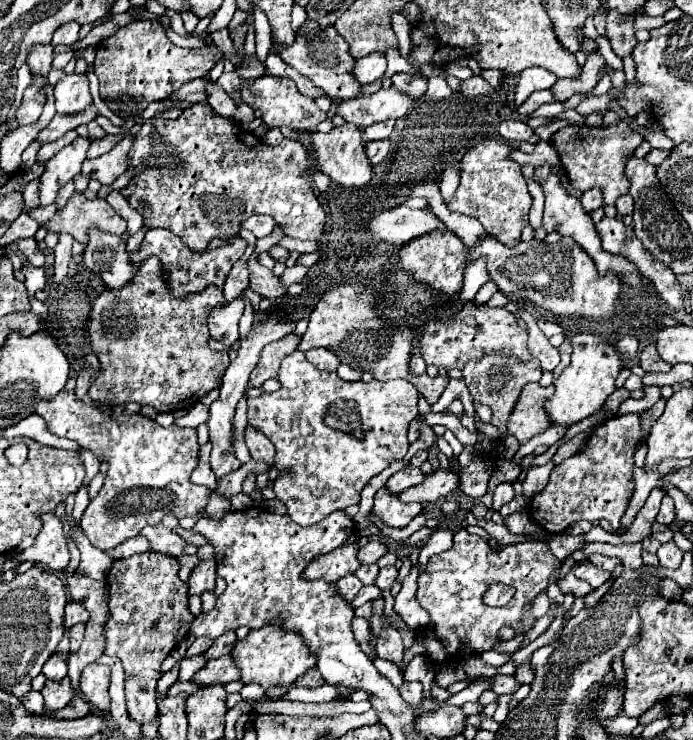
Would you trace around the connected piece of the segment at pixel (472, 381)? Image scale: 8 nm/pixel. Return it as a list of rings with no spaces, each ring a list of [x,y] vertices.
[[[484,356],[484,360],[470,360],[462,368],[462,374],[464,374],[464,380],[468,384],[468,390],[474,401],[491,408],[493,413],[491,424],[502,430],[500,439],[503,439],[508,435],[506,422],[519,398],[522,386],[526,386],[530,382],[538,382],[542,376],[542,370],[540,370],[540,364],[536,364],[536,360],[518,364],[516,360],[508,360],[504,356]]]

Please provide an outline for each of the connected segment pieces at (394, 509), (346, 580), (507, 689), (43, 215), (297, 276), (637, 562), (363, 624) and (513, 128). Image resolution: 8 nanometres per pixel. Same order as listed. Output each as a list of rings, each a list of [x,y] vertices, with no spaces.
[[[380,488],[374,496],[374,514],[392,528],[406,528],[410,524],[410,520],[422,510],[420,504],[410,502],[404,504],[400,502],[394,494],[390,494],[388,490]]]
[[[348,574],[348,576],[344,576],[340,582],[336,582],[336,588],[338,588],[340,596],[342,596],[344,600],[348,600],[350,606],[352,606],[352,600],[356,598],[356,594],[360,592],[362,586],[364,586],[364,584],[356,578],[356,574]]]
[[[494,674],[494,676],[482,676],[488,682],[494,682],[494,692],[496,694],[512,694],[520,688],[520,684],[514,680],[514,676],[504,676],[504,674]]]
[[[56,203],[50,204],[50,206],[46,207],[38,207],[32,208],[32,210],[28,210],[28,216],[32,216],[34,220],[38,222],[38,224],[42,226],[46,226],[46,223],[52,216],[56,214]]]
[[[292,266],[292,268],[286,268],[284,270],[284,274],[280,276],[280,284],[284,286],[284,288],[288,288],[290,284],[294,284],[294,282],[300,282],[302,278],[304,278],[304,274],[306,274],[306,268],[304,266]]]
[[[586,542],[581,550],[587,557],[594,553],[618,556],[622,560],[622,566],[618,566],[614,570],[614,576],[620,576],[620,572],[624,568],[638,568],[638,566],[642,566],[642,546],[640,544],[612,546],[612,544],[600,544],[600,542]]]
[[[354,618],[352,620],[352,630],[354,630],[354,636],[356,636],[356,640],[358,640],[358,644],[362,646],[362,650],[372,658],[372,650],[370,650],[370,646],[368,646],[368,642],[370,642],[370,628],[368,628],[368,622],[364,620],[364,618]]]
[[[504,120],[504,122],[500,122],[498,132],[508,142],[522,142],[522,140],[532,142],[532,144],[538,142],[538,138],[534,136],[534,130],[528,124],[518,122],[518,120]]]

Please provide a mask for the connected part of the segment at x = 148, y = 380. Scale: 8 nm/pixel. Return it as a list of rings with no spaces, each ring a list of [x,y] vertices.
[[[154,256],[146,258],[136,272],[136,280],[132,280],[128,288],[106,290],[92,304],[88,332],[94,354],[104,368],[96,376],[88,396],[102,404],[138,402],[142,406],[152,406],[156,412],[176,412],[196,404],[198,398],[220,386],[220,376],[230,364],[226,352],[216,352],[208,346],[208,312],[220,304],[224,304],[224,294],[218,286],[192,292],[182,300],[174,298],[170,288],[158,276],[158,260]]]

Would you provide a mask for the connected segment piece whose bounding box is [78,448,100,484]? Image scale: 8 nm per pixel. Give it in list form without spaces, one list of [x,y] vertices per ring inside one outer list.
[[[82,448],[82,450],[78,452],[78,456],[82,458],[82,462],[84,462],[84,466],[86,466],[86,478],[84,478],[84,484],[88,484],[88,482],[98,474],[100,460],[98,460],[90,450],[86,450],[86,448]]]

